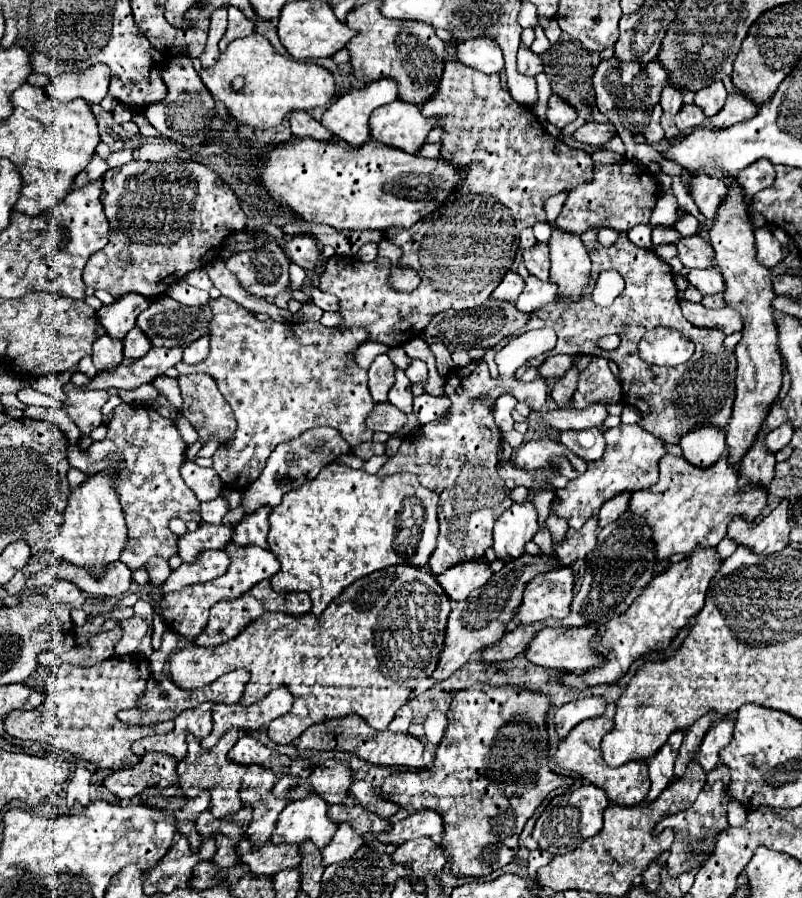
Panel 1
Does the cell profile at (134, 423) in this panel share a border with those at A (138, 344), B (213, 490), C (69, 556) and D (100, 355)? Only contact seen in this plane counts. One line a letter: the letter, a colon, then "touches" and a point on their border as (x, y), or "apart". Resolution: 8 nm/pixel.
A: apart
B: touches (186, 483)
C: touches (119, 504)
D: apart

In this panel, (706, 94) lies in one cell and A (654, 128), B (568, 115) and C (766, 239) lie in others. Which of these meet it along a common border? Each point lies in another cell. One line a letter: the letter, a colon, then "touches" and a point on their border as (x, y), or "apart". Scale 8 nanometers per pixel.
A: apart
B: apart
C: apart

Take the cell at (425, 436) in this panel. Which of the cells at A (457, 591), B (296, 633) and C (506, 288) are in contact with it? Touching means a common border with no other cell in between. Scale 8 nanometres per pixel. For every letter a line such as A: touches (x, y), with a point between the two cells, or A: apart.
A: touches (458, 564)
B: touches (430, 571)
C: apart

